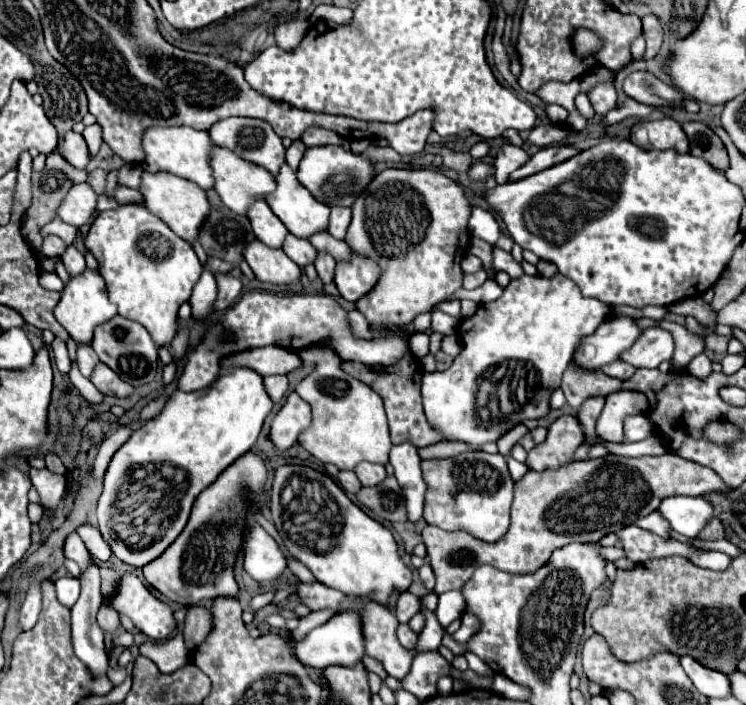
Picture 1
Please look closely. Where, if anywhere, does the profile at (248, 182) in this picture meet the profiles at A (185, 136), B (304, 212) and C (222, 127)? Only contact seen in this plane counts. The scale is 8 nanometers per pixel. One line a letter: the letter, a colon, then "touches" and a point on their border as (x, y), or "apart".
A: touches (212, 167)
B: touches (275, 190)
C: touches (246, 159)

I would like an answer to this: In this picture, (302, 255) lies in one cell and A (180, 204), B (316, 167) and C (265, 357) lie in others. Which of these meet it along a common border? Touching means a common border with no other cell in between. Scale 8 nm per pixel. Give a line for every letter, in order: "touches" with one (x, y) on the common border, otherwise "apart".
A: apart
B: apart
C: apart

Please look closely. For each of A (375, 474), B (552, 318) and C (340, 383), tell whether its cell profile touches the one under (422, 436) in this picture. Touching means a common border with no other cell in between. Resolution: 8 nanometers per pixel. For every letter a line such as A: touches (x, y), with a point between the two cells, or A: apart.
A: apart
B: touches (423, 409)
C: touches (376, 392)

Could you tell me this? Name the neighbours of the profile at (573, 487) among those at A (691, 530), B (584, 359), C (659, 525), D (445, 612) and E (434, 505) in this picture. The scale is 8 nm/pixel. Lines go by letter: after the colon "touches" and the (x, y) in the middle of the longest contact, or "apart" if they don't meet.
A: touches (678, 495)
B: apart
C: touches (645, 516)
D: touches (448, 591)
E: touches (475, 536)

